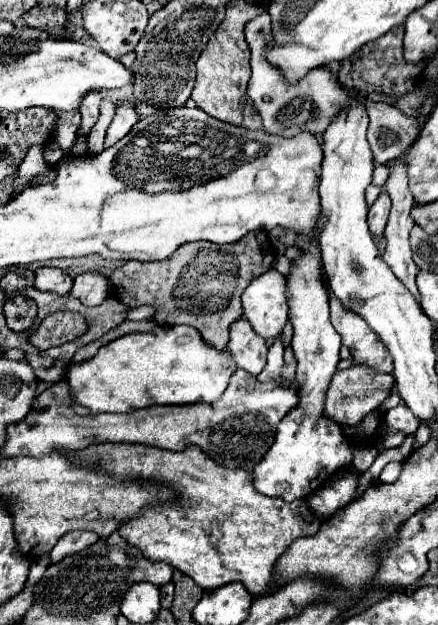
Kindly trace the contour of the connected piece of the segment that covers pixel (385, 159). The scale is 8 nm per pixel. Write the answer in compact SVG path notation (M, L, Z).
M368 101L366 107L370 115L368 143L372 147L374 159L388 165L416 141L420 123L414 117L404 115L394 105Z

